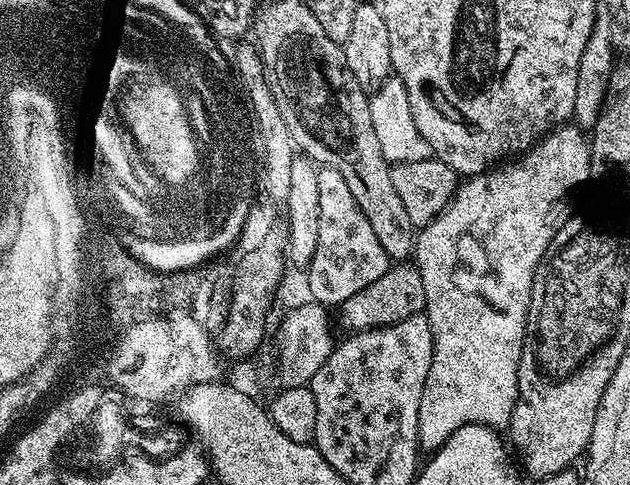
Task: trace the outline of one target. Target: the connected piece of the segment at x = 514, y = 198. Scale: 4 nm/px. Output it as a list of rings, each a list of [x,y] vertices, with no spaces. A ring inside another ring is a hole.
[[[574,124],[557,126],[547,137],[539,139],[526,154],[518,155],[514,160],[508,161],[502,168],[492,168],[485,174],[468,177],[455,191],[450,204],[428,226],[424,226],[418,231],[413,251],[413,262],[419,268],[421,284],[425,288],[425,300],[427,301],[425,313],[435,341],[433,364],[429,368],[429,376],[425,380],[425,388],[421,396],[421,412],[419,413],[420,451],[434,452],[439,450],[445,444],[445,440],[449,440],[449,436],[453,436],[453,432],[457,432],[457,428],[468,426],[474,422],[478,426],[492,428],[510,427],[513,408],[519,395],[519,361],[523,351],[523,338],[527,334],[527,313],[529,312],[529,300],[531,299],[535,269],[545,252],[545,248],[553,240],[553,236],[571,217],[573,213],[571,197],[574,196],[575,190],[581,189],[582,186],[584,189],[588,185],[590,176],[591,148],[588,135]]]

